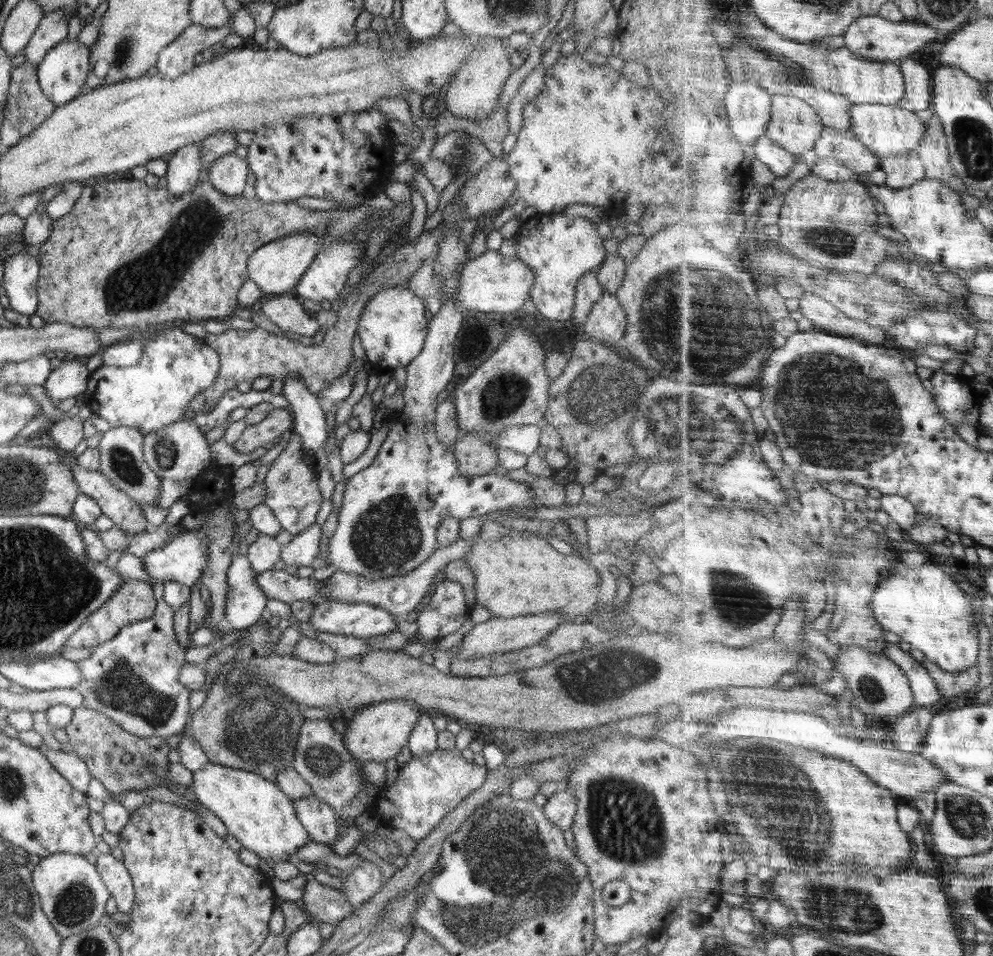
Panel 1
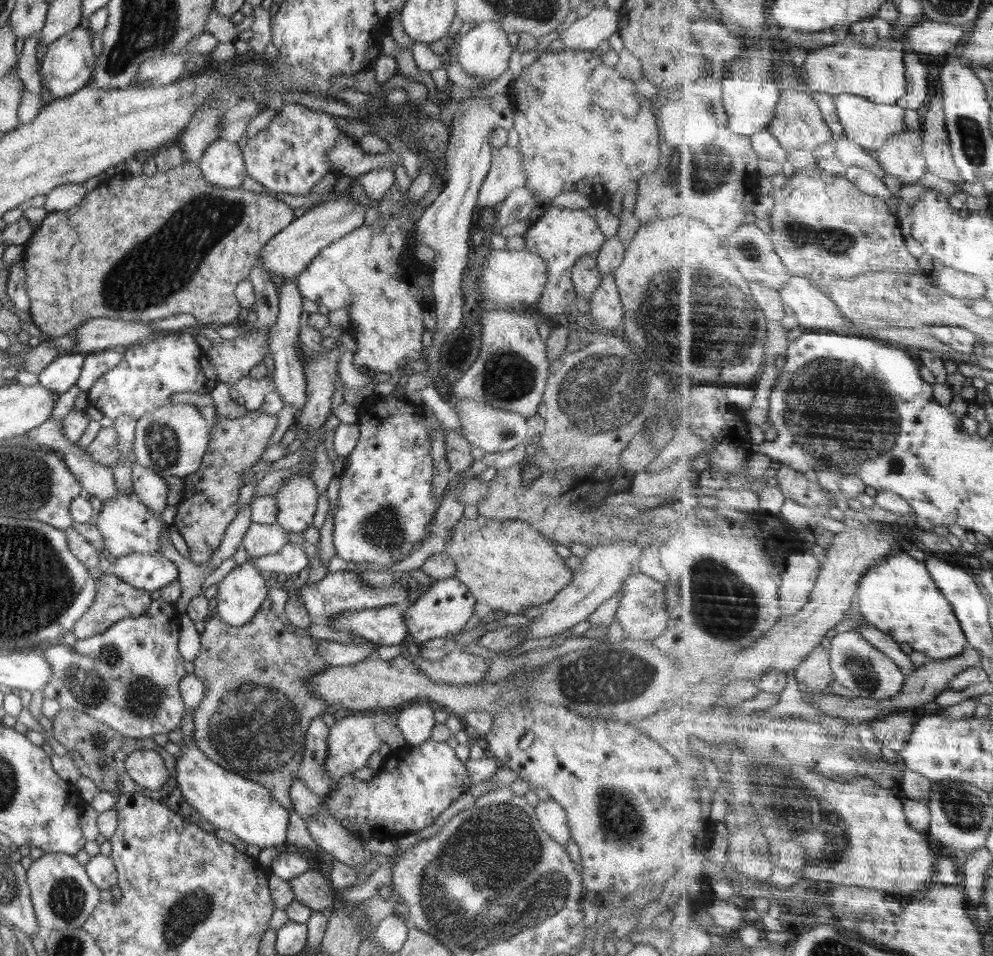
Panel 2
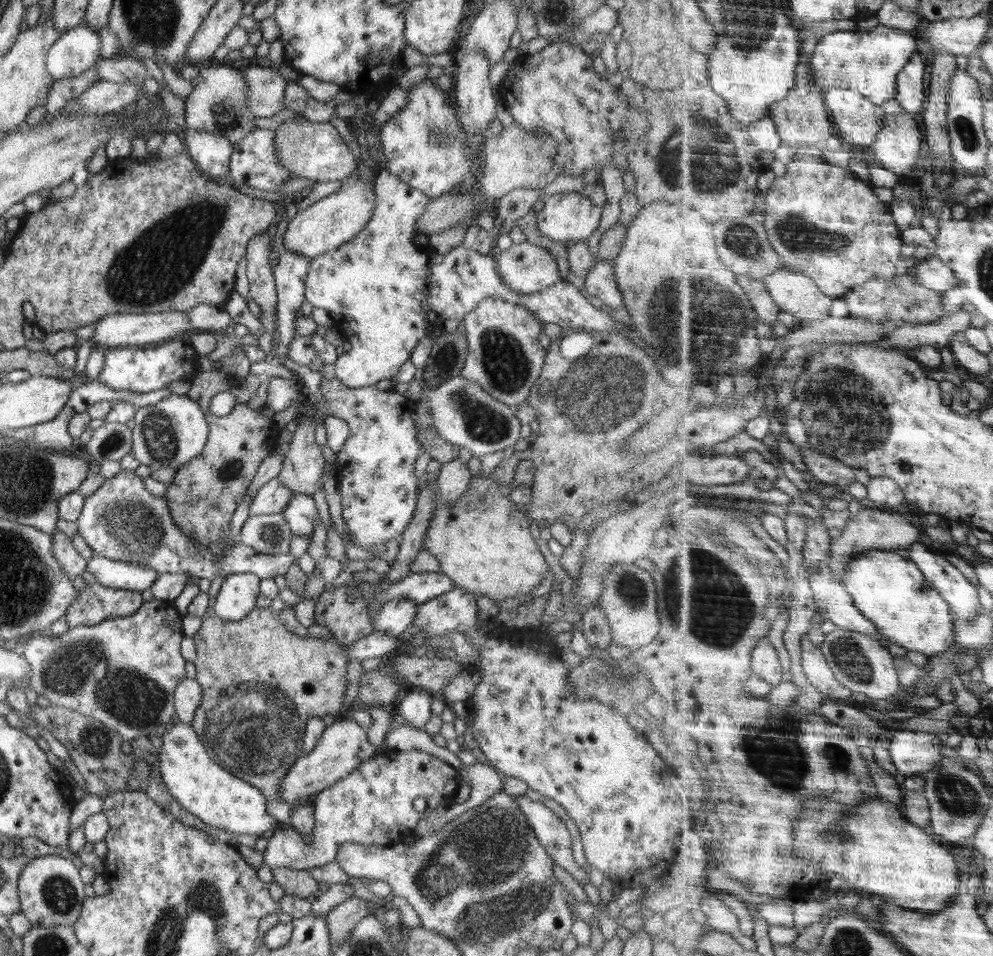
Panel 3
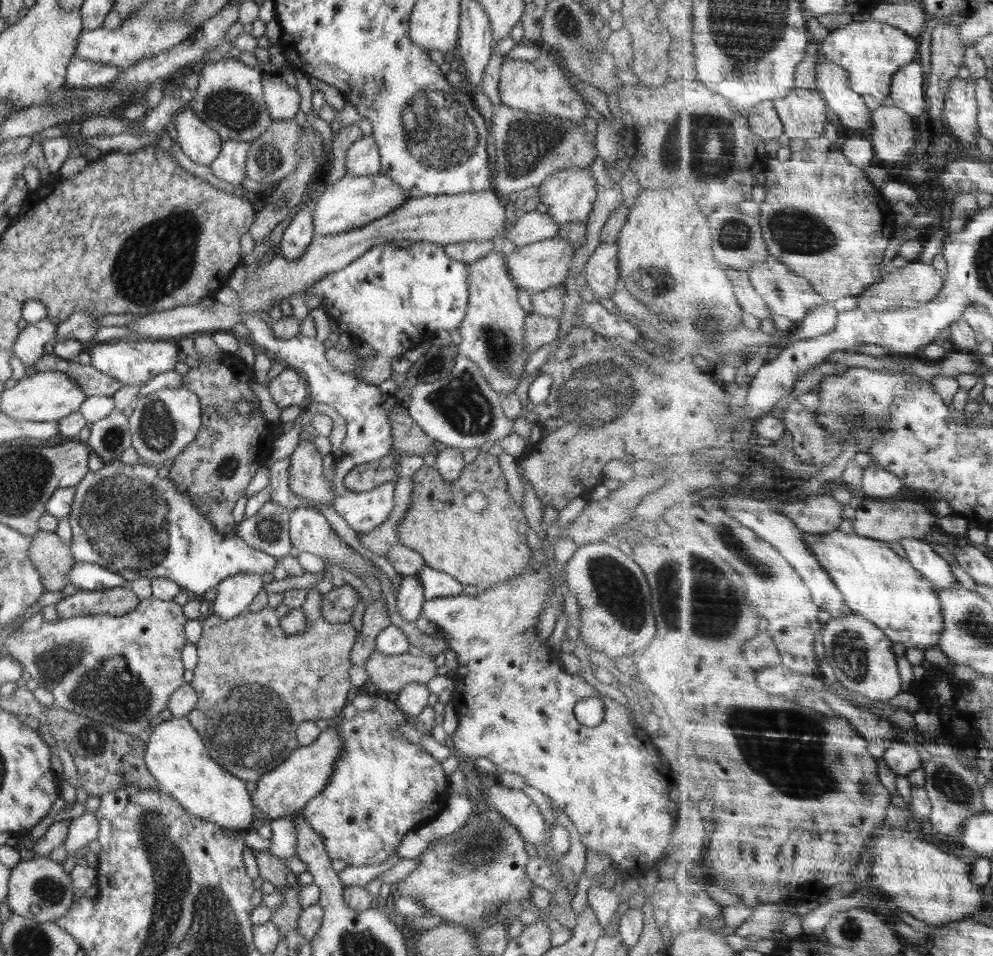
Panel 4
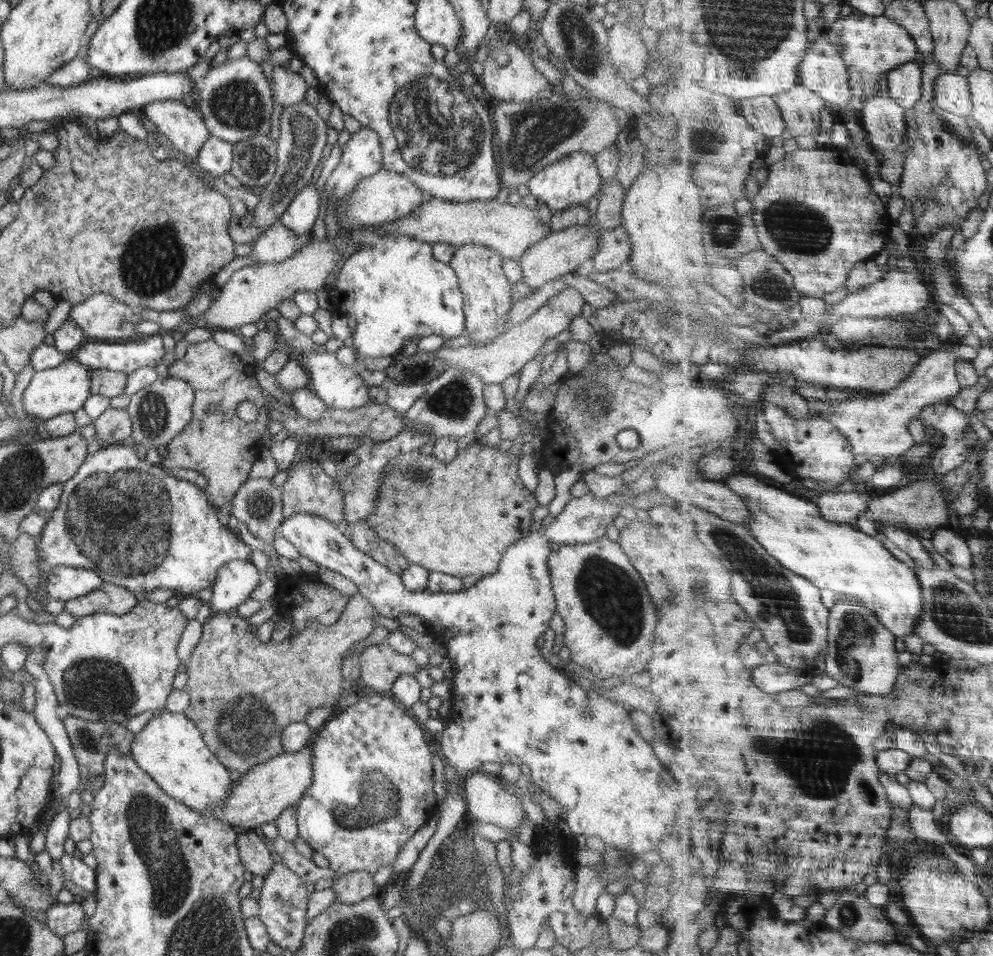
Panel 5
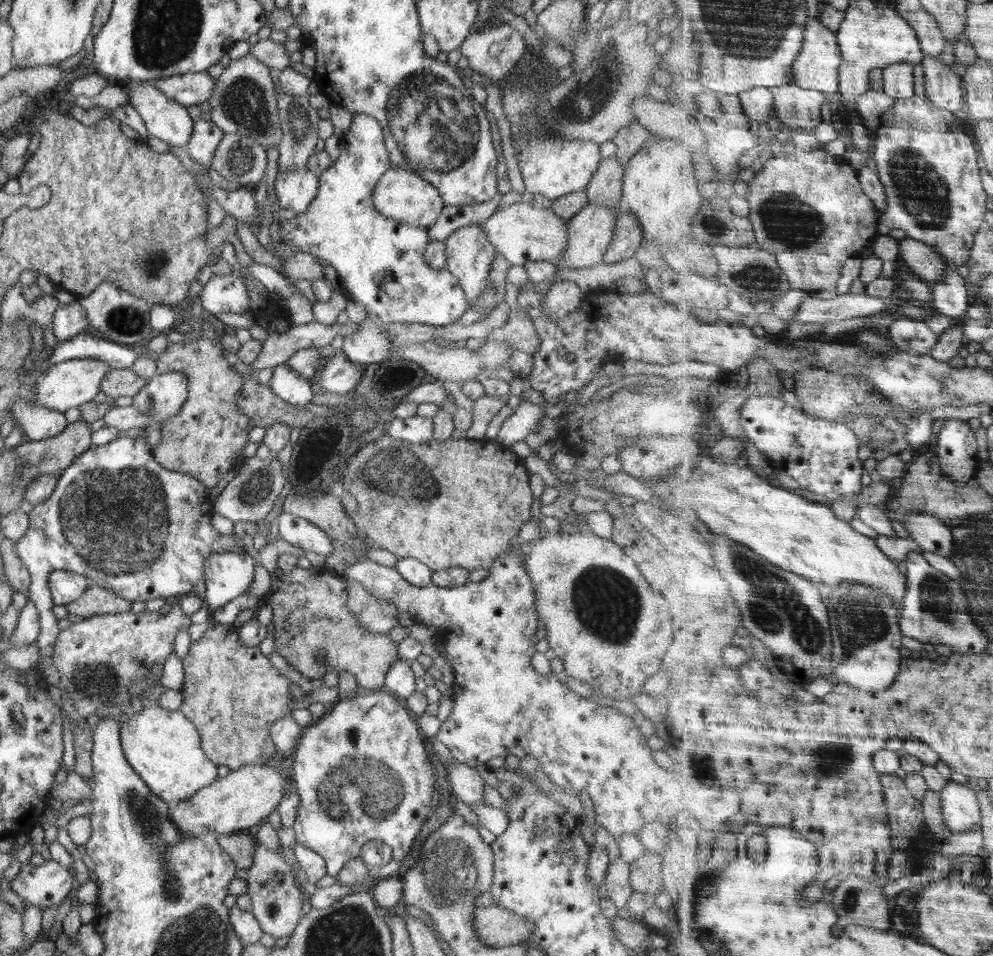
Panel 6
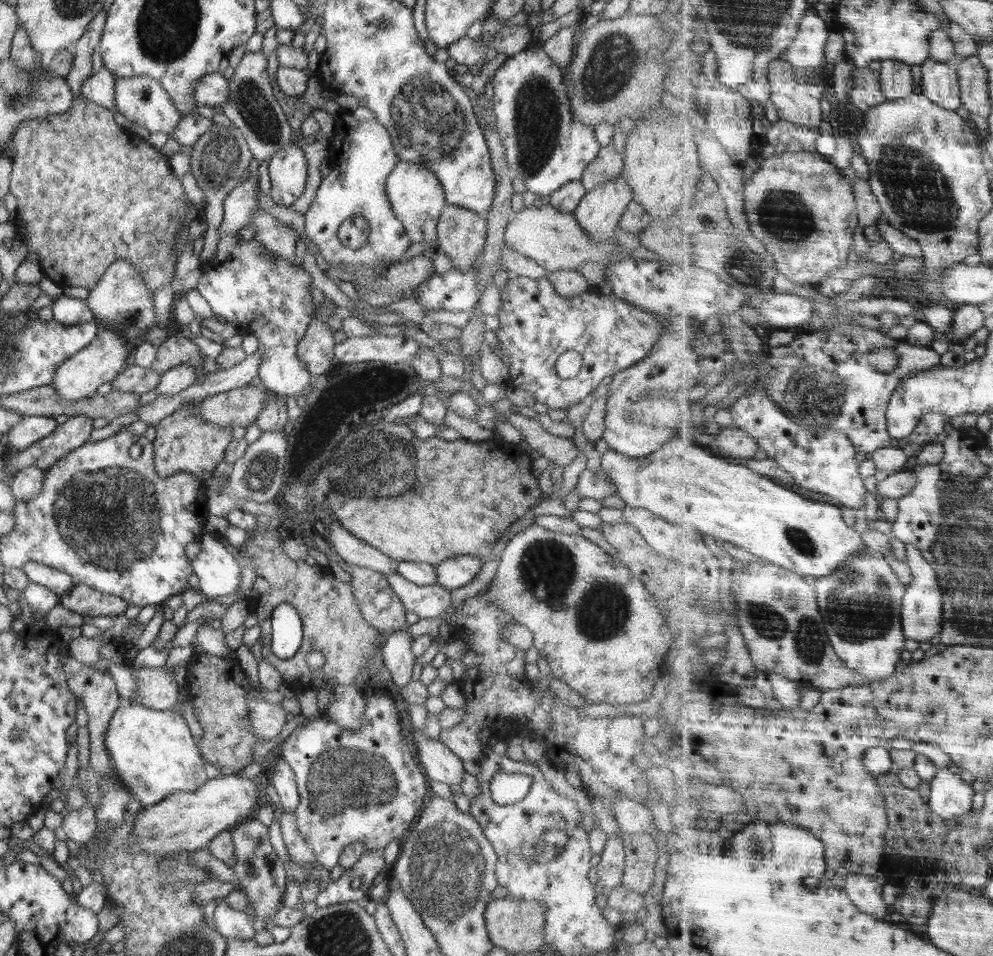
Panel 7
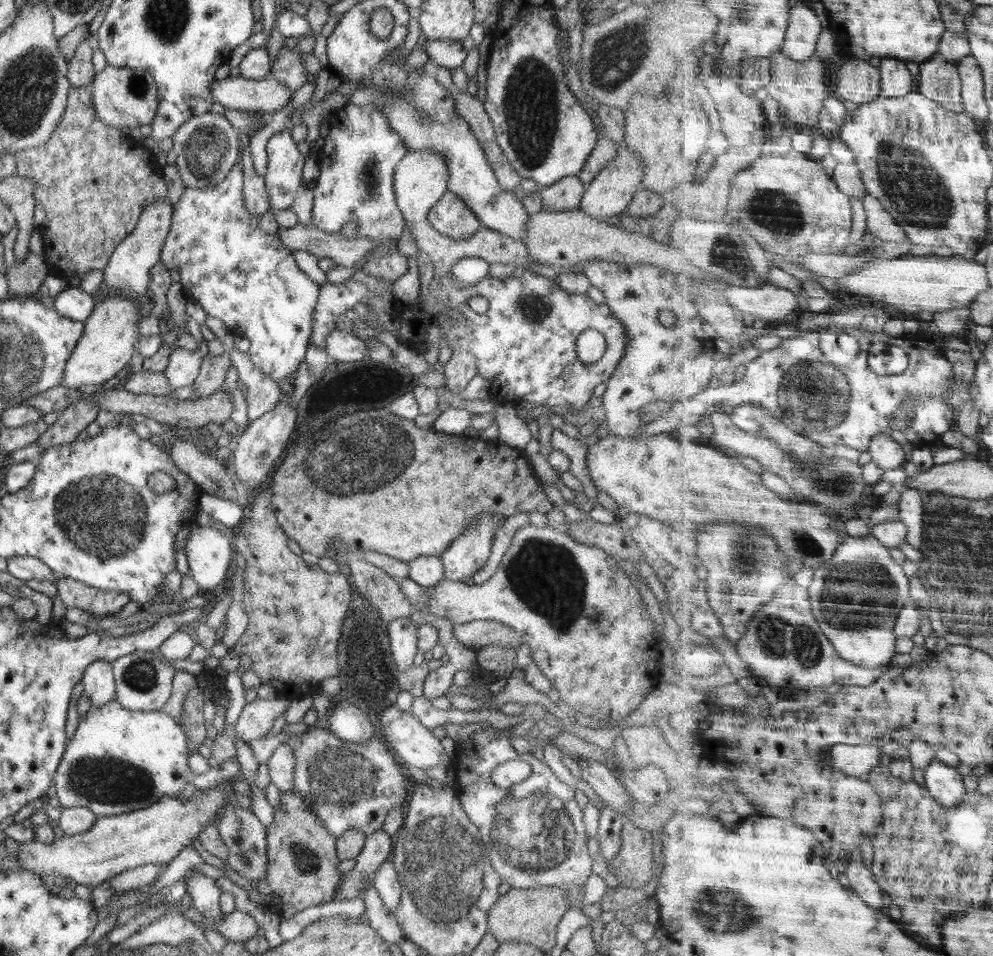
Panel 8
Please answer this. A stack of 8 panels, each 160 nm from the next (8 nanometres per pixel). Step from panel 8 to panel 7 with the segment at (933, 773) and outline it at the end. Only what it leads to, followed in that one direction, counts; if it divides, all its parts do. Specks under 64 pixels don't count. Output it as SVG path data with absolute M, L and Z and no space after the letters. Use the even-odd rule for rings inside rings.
M948 768L940 769L936 780L931 782L930 803L934 811L945 819L958 820L968 815L970 811L975 810L975 794L976 790L973 784L968 784L966 780L962 780L962 776L954 774Z

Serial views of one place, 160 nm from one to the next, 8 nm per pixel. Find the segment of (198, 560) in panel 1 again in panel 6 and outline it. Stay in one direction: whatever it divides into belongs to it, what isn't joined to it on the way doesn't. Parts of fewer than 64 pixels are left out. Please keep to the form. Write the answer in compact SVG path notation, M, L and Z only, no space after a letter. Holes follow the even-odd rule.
M67 570L50 571L47 588L55 605L74 602L88 587L86 577L81 574Z

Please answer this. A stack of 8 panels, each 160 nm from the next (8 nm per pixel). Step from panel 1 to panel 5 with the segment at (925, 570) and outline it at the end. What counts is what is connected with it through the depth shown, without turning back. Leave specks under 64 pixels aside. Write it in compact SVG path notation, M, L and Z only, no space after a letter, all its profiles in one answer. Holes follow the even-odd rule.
M734 476L726 484L743 496L751 508L752 520L745 525L752 528L753 535L786 568L807 576L821 589L829 588L837 596L858 599L859 604L871 608L897 637L916 634L925 612L924 588L916 568L911 569L906 562L898 560L866 531L825 520L818 502L768 486L754 476Z

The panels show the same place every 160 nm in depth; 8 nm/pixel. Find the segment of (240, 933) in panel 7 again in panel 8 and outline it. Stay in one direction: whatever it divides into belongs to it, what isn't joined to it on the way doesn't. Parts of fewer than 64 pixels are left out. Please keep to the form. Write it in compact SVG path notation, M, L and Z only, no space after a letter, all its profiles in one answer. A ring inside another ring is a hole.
M195 873L187 880L187 892L192 898L192 906L206 918L214 922L221 921L223 914L220 906L220 895L223 893L211 877Z

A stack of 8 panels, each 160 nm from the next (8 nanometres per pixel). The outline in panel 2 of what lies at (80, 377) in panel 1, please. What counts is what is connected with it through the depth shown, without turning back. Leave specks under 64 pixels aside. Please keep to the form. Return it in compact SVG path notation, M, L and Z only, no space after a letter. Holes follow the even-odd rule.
M78 352L68 355L60 354L54 362L48 364L38 374L39 384L59 395L68 392L72 386L77 384L82 374L84 358L85 356Z

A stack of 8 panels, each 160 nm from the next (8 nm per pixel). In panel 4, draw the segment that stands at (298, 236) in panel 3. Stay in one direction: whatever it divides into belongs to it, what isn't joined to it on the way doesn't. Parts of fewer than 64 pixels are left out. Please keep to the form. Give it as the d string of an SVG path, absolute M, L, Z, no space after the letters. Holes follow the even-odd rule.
M382 173L368 176L346 174L323 186L313 200L312 226L315 236L334 236L362 228L401 207L409 199L406 190Z

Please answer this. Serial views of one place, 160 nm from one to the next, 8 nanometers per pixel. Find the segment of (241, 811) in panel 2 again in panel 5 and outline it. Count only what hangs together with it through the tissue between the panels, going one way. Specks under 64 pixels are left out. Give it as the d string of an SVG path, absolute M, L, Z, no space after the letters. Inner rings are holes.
M164 711L161 716L152 718L141 732L135 734L131 757L168 796L198 813L221 809L229 790L234 788L229 770L210 752L200 730L183 713Z

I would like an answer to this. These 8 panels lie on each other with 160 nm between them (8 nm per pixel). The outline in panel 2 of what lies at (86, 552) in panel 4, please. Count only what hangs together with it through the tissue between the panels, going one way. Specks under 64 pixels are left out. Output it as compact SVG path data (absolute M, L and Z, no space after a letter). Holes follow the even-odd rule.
M118 491L110 500L103 503L94 524L103 536L104 547L112 556L120 557L132 553L152 554L161 550L163 522L156 512L152 512L138 500L135 491L127 494ZM290 541L278 553L253 559L248 557L247 561L263 574L285 574L292 577L296 577L300 570L304 570L308 566L308 557L305 549L298 543L290 543Z

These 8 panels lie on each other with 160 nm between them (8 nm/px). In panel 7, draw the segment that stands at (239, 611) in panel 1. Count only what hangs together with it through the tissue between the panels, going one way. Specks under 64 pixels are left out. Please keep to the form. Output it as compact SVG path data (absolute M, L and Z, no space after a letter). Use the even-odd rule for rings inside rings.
M206 533L200 538L200 552L192 560L193 574L199 578L199 590L206 600L228 596L240 588L242 565L218 541L218 534Z

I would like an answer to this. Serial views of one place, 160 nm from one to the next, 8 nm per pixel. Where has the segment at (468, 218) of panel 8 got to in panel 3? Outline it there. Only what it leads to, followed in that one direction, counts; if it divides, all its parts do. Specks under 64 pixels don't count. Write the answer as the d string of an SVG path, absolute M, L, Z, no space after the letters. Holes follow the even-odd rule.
M488 298L468 313L462 323L468 343L462 378L479 384L490 396L513 408L527 403L530 388L540 378L546 362L546 350L538 342L543 322L520 304Z

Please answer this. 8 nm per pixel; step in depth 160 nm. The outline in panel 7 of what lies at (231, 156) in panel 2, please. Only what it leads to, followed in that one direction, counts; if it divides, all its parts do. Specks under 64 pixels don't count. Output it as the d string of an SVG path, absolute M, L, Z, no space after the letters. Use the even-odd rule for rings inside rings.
M150 76L115 77L114 87L115 110L126 117L126 120L137 124L142 131L150 133L163 132L169 137L183 117L174 106L170 95L160 86L160 83Z

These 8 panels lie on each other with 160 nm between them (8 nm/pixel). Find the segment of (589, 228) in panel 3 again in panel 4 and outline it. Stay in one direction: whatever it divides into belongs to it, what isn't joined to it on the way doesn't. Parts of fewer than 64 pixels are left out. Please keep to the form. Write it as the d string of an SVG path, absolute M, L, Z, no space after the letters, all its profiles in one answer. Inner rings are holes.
M568 167L549 174L540 184L537 192L541 200L541 208L546 211L556 226L564 226L570 222L586 225L592 204L596 200L596 179L592 177L592 174L589 167L583 169Z

